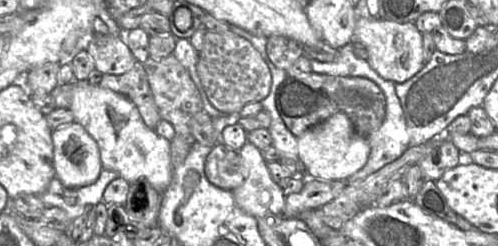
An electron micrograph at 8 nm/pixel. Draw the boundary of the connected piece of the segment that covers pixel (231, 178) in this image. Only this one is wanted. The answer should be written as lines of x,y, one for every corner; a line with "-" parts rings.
216,144
207,157
205,174
208,180
221,188
234,190
243,184
243,162
239,151

